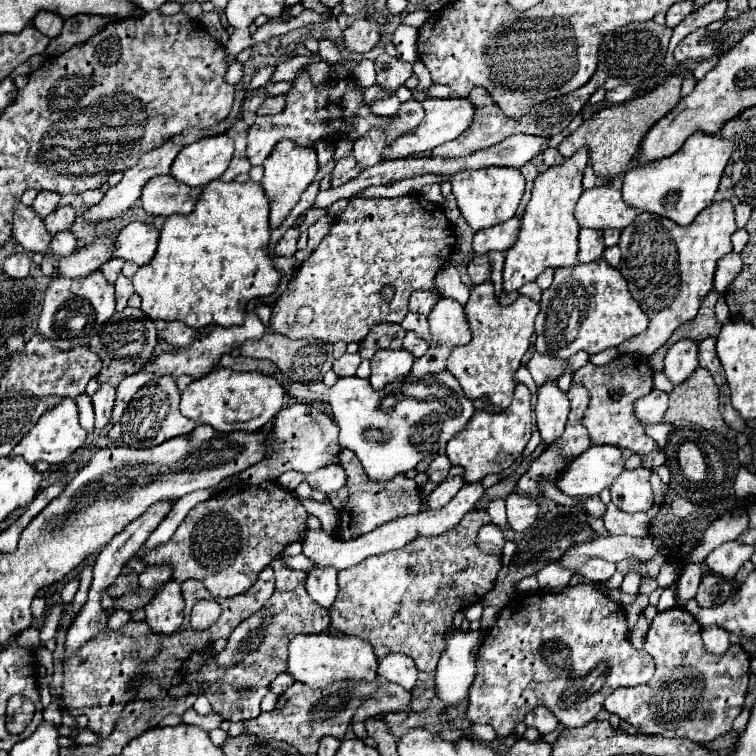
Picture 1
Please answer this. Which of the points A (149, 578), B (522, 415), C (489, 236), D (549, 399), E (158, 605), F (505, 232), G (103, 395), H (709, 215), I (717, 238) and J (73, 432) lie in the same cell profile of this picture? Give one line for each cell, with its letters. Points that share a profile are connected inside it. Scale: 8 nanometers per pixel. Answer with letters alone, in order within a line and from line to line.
A
B
C F
D
E
G
H I
J

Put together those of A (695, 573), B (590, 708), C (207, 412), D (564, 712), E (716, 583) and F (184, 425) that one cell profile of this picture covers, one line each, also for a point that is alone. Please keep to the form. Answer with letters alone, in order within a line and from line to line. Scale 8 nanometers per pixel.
A
B D
C
E
F

